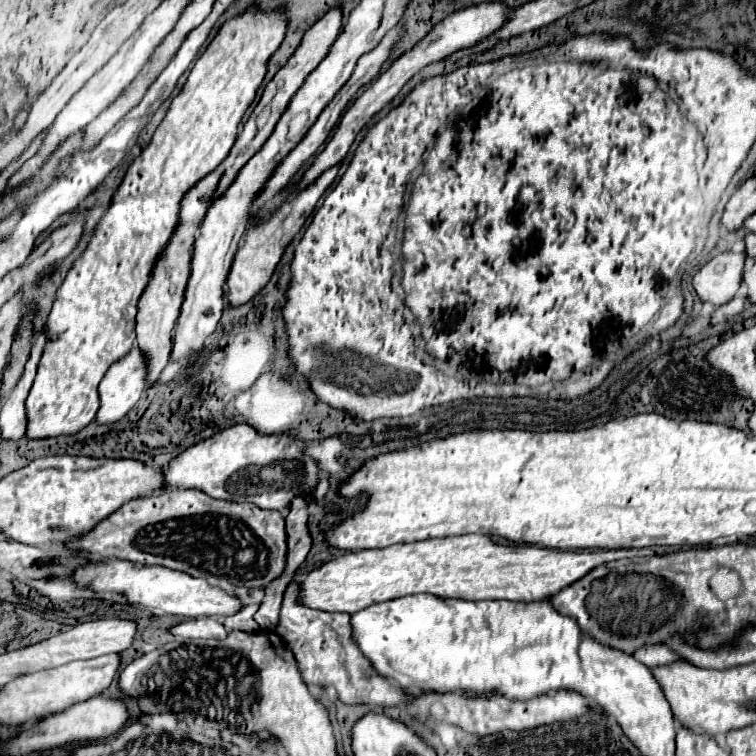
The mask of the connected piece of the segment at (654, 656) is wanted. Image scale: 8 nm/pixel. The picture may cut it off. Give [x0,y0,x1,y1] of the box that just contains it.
[633,645,685,669]

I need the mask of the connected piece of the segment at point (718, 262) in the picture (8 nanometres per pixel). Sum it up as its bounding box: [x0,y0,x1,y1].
[693,253,745,307]

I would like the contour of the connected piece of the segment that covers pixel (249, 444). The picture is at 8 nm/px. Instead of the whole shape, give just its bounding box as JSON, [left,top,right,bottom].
[163,425,319,509]

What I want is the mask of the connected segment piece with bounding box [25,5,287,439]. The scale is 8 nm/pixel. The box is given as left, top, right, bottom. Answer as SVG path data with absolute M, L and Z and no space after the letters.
M247 7L239 17L223 23L215 39L207 45L201 57L195 61L187 83L181 93L171 101L169 111L157 127L151 143L143 153L129 165L121 187L113 197L111 209L99 221L85 253L75 261L67 273L63 285L57 291L53 309L47 319L47 347L39 361L37 377L27 397L27 439L49 439L59 435L75 435L85 429L97 415L99 395L97 387L107 369L127 355L135 343L135 315L137 303L143 295L153 267L167 247L175 227L179 223L183 195L205 175L209 175L231 151L241 117L253 103L257 89L267 73L269 57L279 49L287 33L287 11L273 9L263 11L261 7Z

